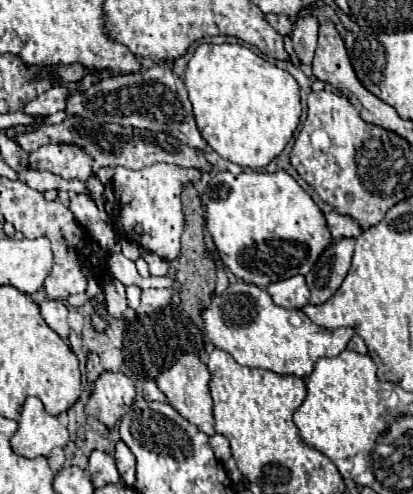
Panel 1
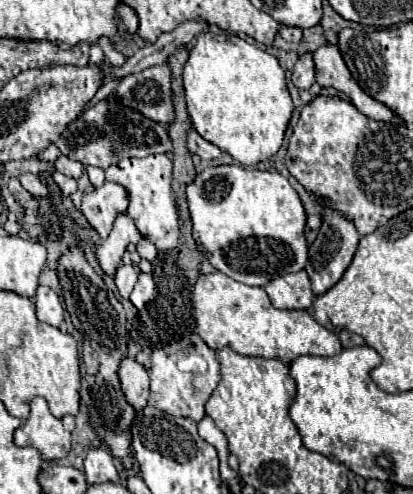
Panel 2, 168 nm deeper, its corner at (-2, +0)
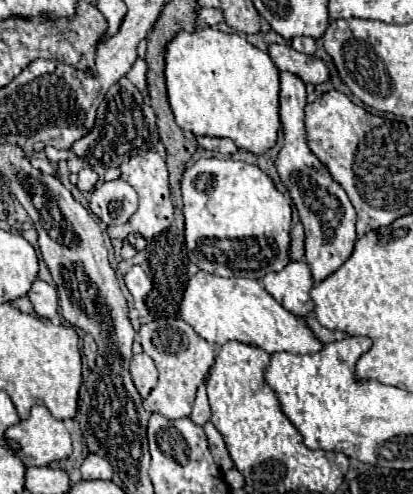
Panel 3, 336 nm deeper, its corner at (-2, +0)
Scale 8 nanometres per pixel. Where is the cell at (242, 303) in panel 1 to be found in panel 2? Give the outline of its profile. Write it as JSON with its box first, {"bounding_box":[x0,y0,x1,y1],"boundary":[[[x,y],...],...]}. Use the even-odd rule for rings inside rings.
{"bounding_box":[193,272,341,364],"boundary":[[[221,272],[201,274],[193,286],[193,316],[197,334],[213,350],[225,346],[243,356],[279,358],[289,364],[297,356],[335,356],[341,352],[337,334],[313,320],[307,310],[279,310],[259,286],[247,286]]]}

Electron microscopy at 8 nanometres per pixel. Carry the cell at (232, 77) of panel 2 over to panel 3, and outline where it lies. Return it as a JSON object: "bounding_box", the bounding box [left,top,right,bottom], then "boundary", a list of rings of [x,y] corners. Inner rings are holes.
{"bounding_box":[165,28,279,156],"boundary":[[[203,28],[193,34],[179,32],[167,46],[165,54],[165,80],[169,92],[169,104],[177,124],[183,130],[191,130],[195,136],[231,138],[239,150],[247,150],[255,156],[265,154],[277,144],[279,134],[279,70],[271,56],[239,34],[225,34],[221,30]]]}

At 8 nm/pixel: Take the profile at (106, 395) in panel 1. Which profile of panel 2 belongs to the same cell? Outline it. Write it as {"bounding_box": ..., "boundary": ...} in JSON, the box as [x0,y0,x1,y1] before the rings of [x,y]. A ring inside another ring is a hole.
{"bounding_box":[119,358,149,408],"boundary":[[[125,358],[119,368],[121,390],[133,408],[141,408],[137,404],[147,404],[149,398],[149,372],[133,358]]]}

